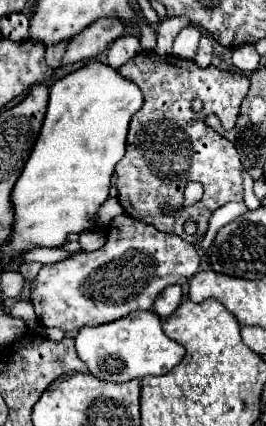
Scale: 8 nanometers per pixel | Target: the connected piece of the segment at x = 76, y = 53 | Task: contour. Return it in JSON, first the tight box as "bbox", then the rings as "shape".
{"bbox":[62,18,124,64],"shape":[[[100,18],[86,32],[72,38],[72,44],[68,46],[62,64],[86,60],[98,56],[102,50],[106,50],[116,38],[124,34],[124,24],[118,18]]]}

